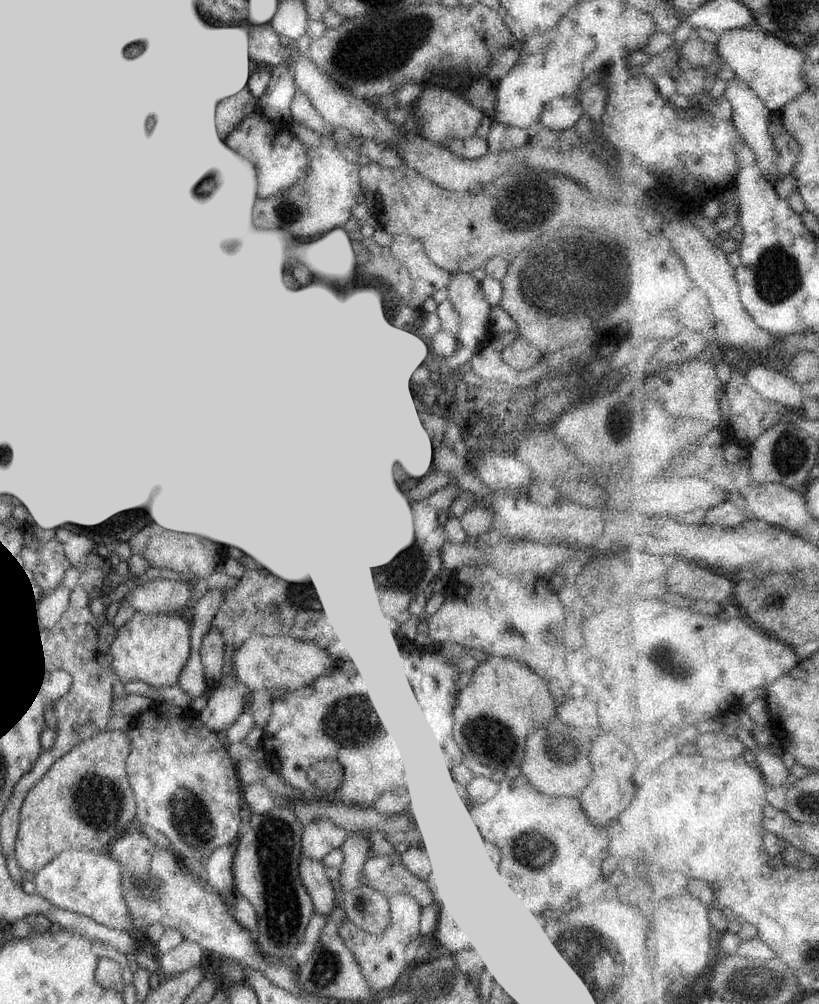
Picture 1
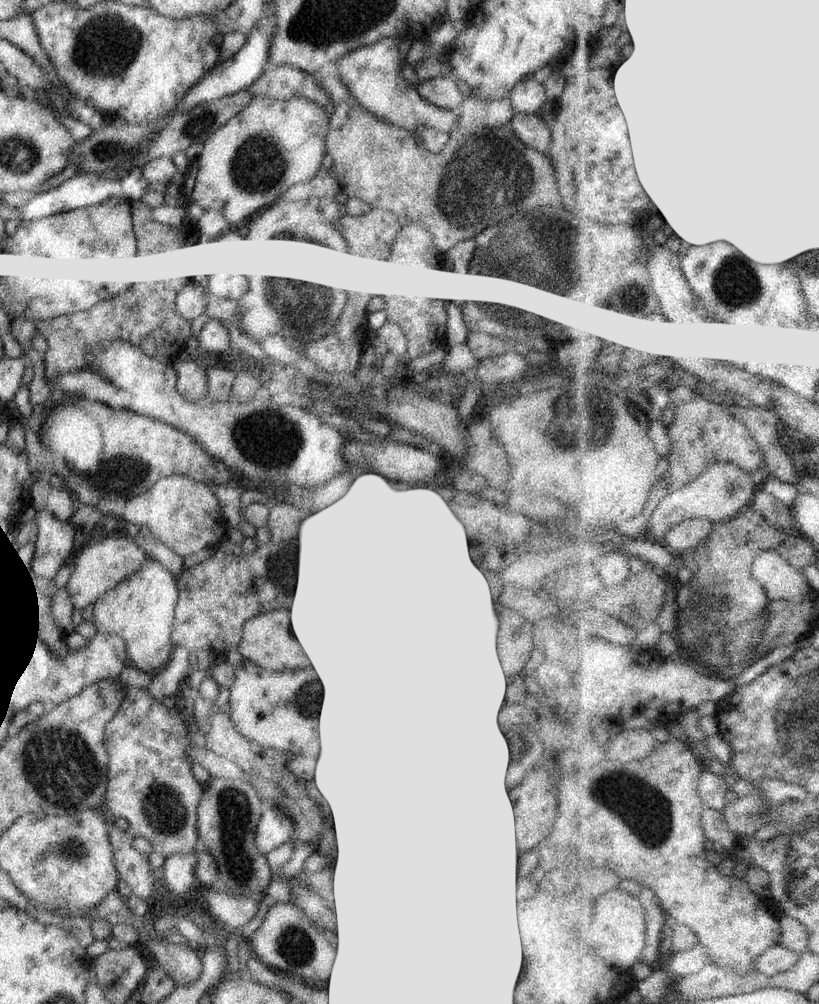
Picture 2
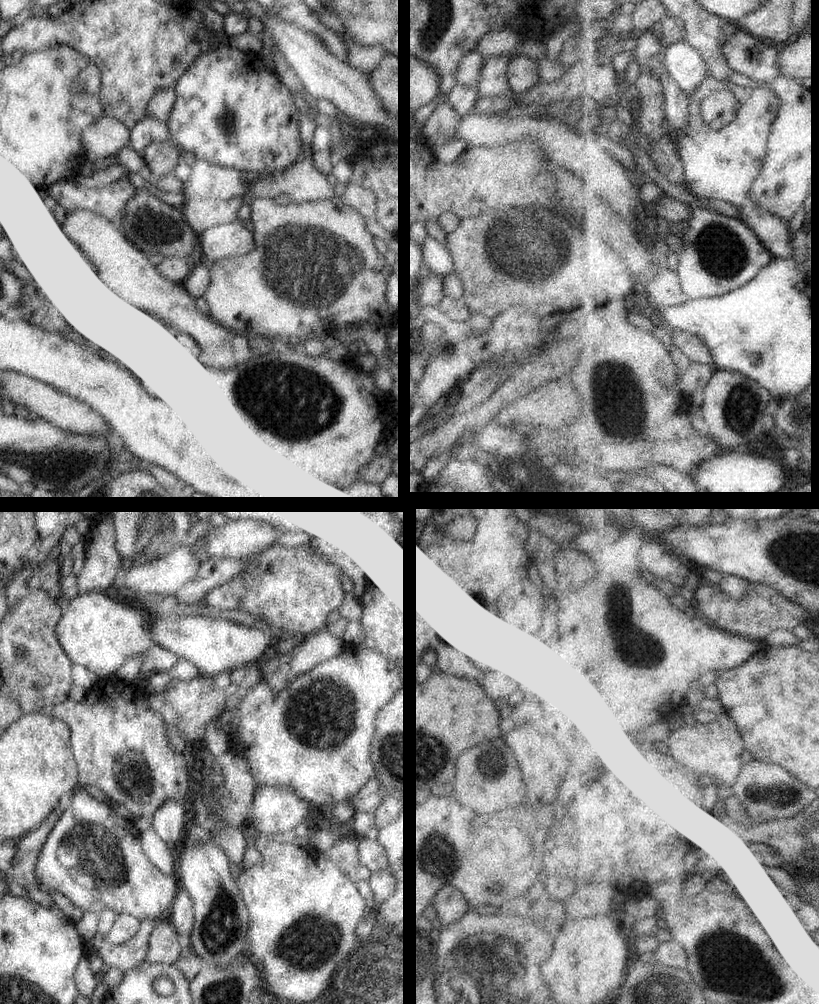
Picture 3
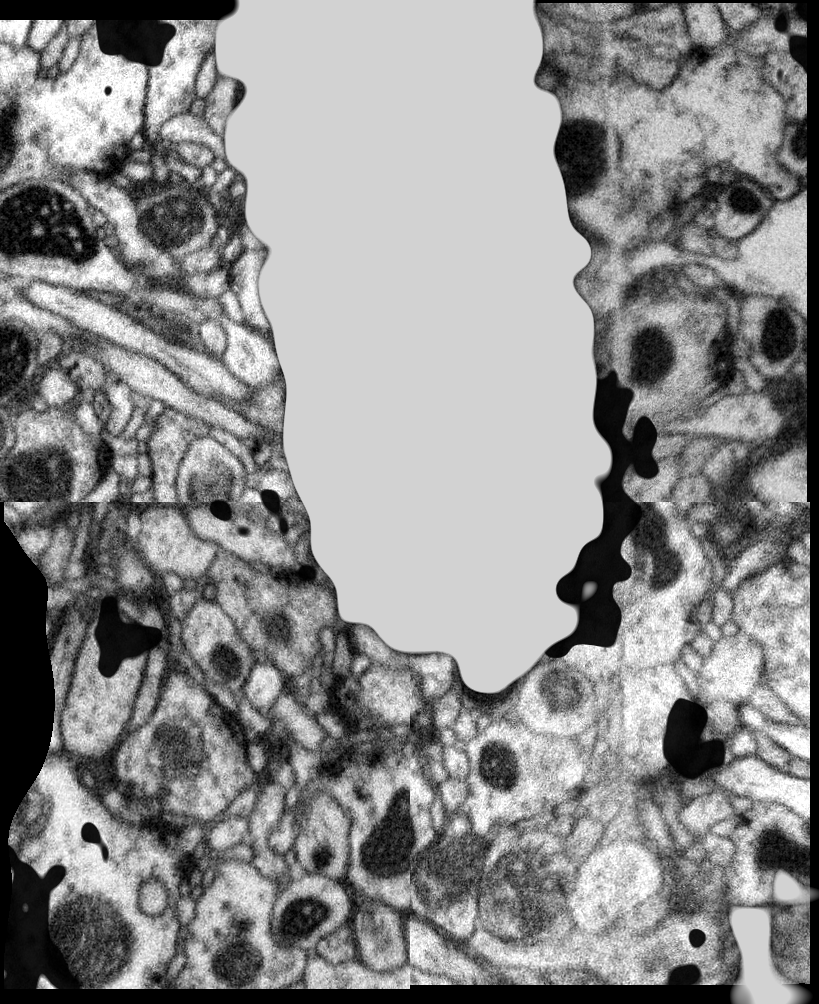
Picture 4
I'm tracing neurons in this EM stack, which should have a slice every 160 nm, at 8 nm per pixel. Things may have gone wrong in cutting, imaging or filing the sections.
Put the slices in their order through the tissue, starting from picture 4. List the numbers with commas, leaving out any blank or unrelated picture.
4, 3, 1, 2

